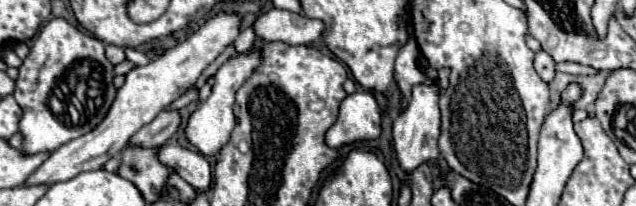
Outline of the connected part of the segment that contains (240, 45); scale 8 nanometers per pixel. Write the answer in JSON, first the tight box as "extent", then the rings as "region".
{"extent":[235,27,253,53],"region":[[[247,27],[247,29],[243,29],[241,33],[239,33],[239,37],[235,39],[235,49],[237,49],[237,53],[245,53],[251,45],[253,45],[253,27]]]}

